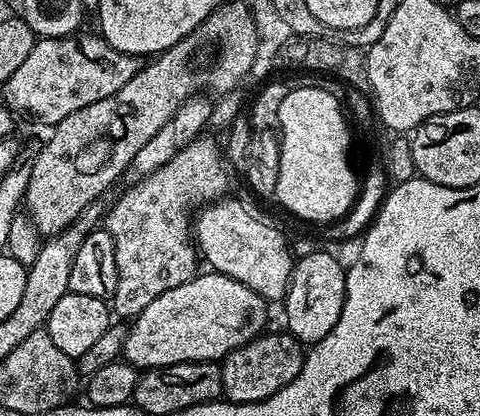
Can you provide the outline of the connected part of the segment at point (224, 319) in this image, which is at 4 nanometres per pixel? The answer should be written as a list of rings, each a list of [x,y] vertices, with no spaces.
[[[199,272],[192,280],[176,288],[168,288],[168,292],[156,296],[156,300],[148,304],[148,308],[138,313],[138,317],[129,323],[122,352],[125,361],[142,370],[185,362],[218,362],[267,329],[266,309],[266,299],[252,292],[248,284],[240,284],[240,280],[232,280],[232,276],[217,272]]]

